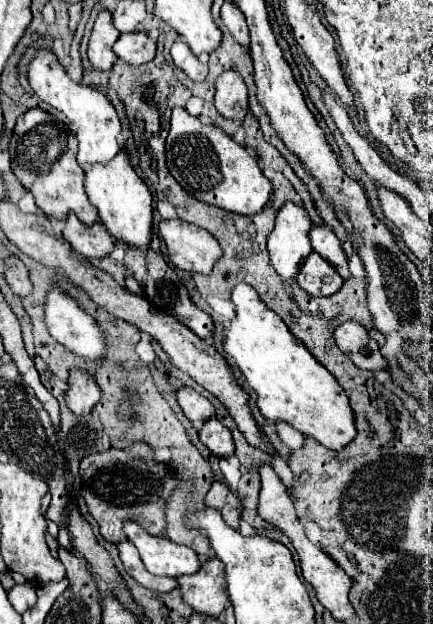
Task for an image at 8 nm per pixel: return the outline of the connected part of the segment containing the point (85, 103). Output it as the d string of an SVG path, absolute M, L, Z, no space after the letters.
M39 49L37 55L31 59L27 69L27 81L43 103L59 109L71 121L71 129L79 137L77 161L83 167L83 171L89 171L91 163L111 161L119 153L121 147L117 143L117 135L121 133L121 121L113 103L107 99L103 91L73 81L59 63L59 59L47 49Z

